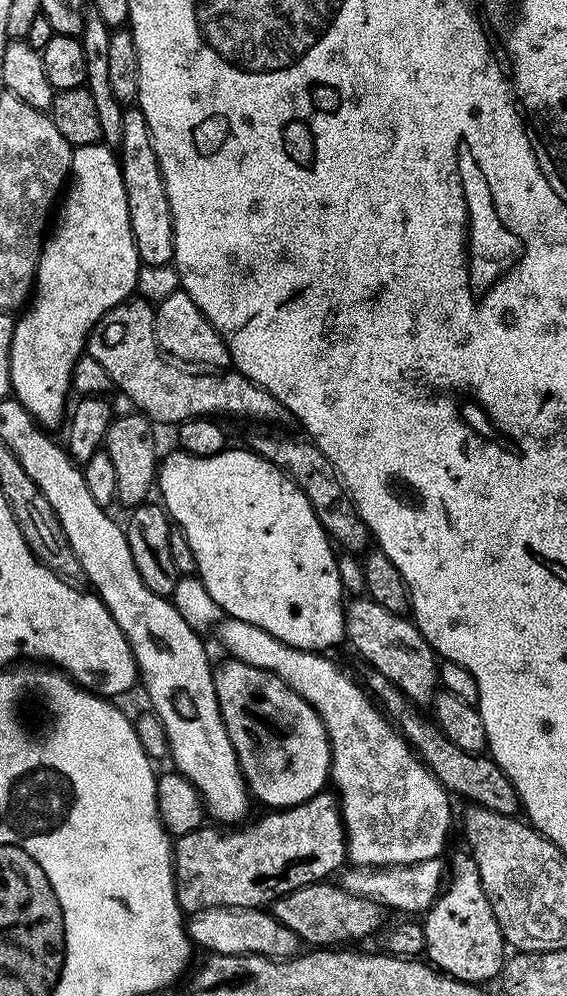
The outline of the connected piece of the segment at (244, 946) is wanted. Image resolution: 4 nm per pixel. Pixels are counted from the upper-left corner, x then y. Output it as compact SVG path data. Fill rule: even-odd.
M208 908L197 912L187 921L188 938L193 945L200 944L209 953L215 954L263 954L287 958L301 951L302 942L294 934L294 930L286 930L282 922L272 916L271 911L264 908Z

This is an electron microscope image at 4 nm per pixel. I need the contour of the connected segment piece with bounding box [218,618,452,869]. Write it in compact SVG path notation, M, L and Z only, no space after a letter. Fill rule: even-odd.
M224 618L219 621L219 628L220 644L228 651L225 653L231 659L273 672L320 715L320 721L328 732L328 745L332 751L330 784L338 793L340 816L344 819L344 838L348 841L347 859L353 865L369 869L437 859L448 840L448 827L452 824L449 793L436 781L434 774L428 771L428 767L401 736L396 725L380 711L373 697L361 685L361 689L356 685L354 677L347 676L334 661L327 660L324 657L327 655L319 651L307 652L304 648L290 646L274 638L274 634L266 634L262 626L254 626L250 622Z

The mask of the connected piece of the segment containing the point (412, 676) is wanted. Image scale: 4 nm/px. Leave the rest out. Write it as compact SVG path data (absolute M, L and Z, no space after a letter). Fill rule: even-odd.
M352 598L344 610L344 631L347 643L356 647L357 654L369 664L367 667L394 682L413 704L428 706L436 699L440 684L438 657L411 619L386 610L386 606L378 606L373 600Z

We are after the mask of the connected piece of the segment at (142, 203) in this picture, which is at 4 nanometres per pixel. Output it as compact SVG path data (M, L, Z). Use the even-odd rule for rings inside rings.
M138 106L124 108L118 159L122 170L122 182L126 186L130 230L134 238L134 246L140 255L140 263L150 266L172 264L174 261L172 211L170 202L166 198L166 186L162 178L162 170L158 166L150 126Z

